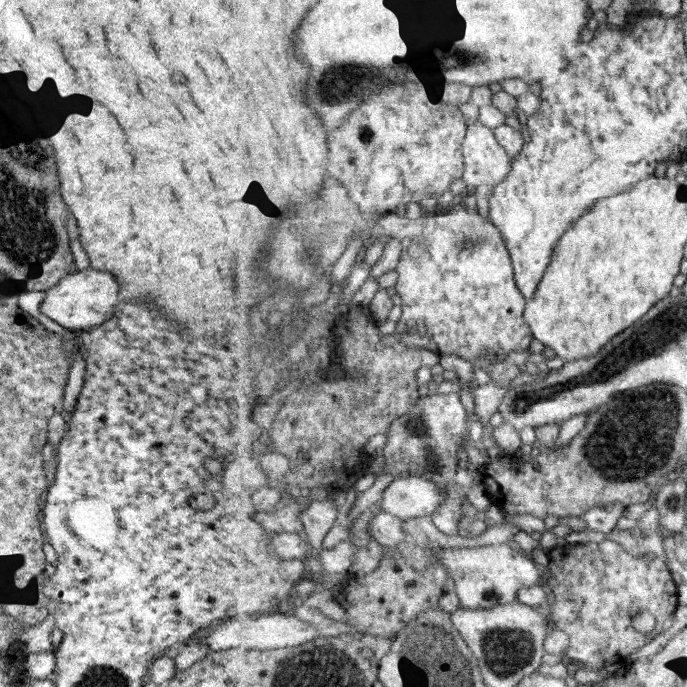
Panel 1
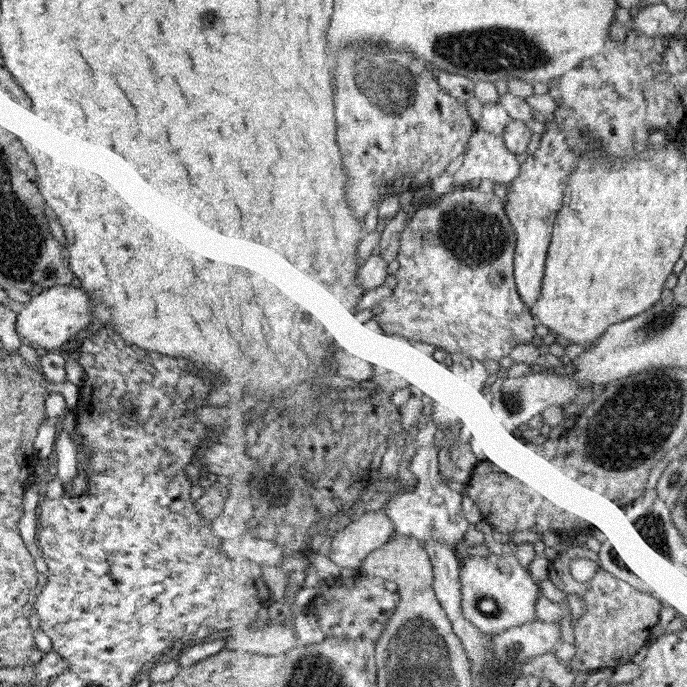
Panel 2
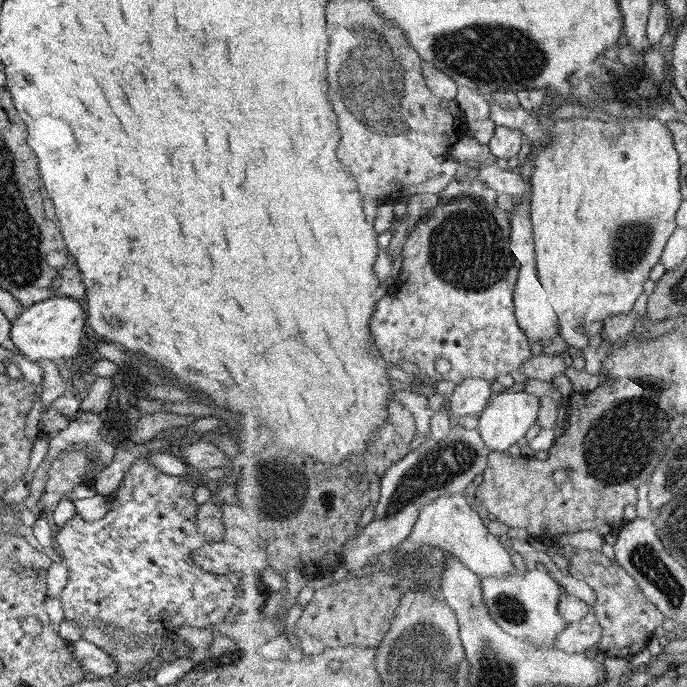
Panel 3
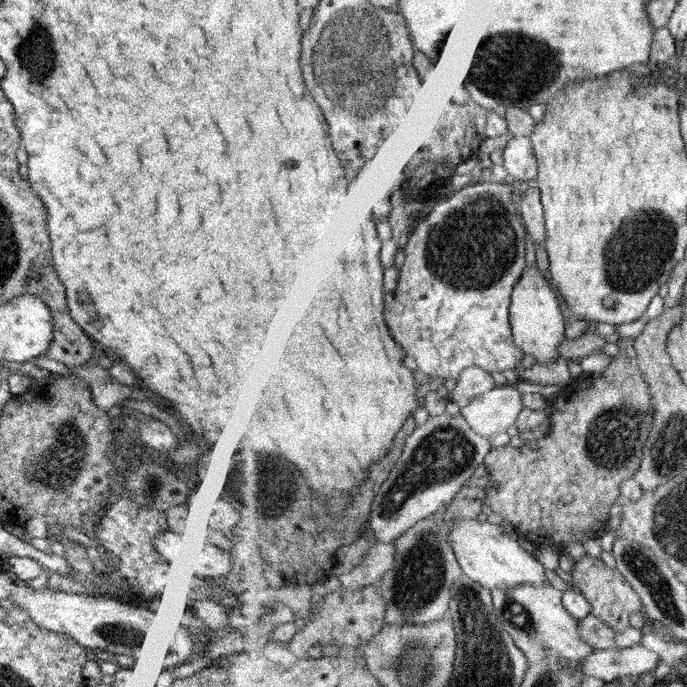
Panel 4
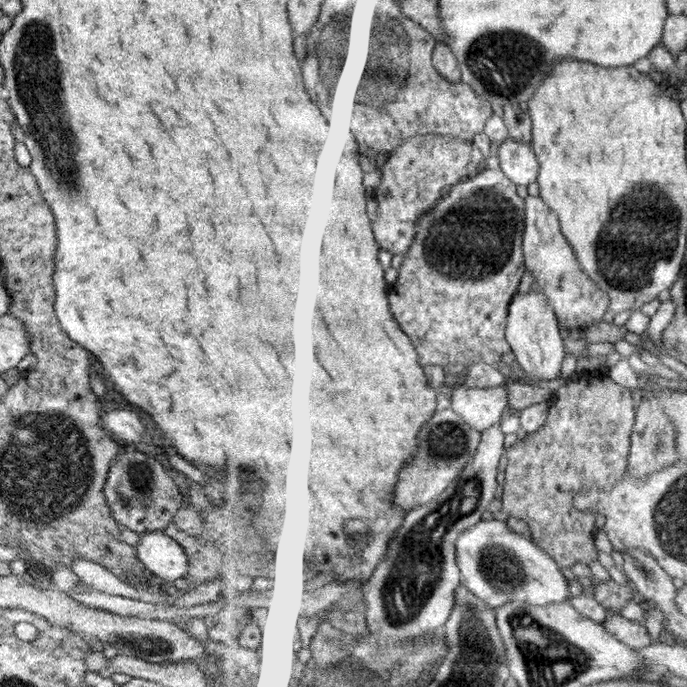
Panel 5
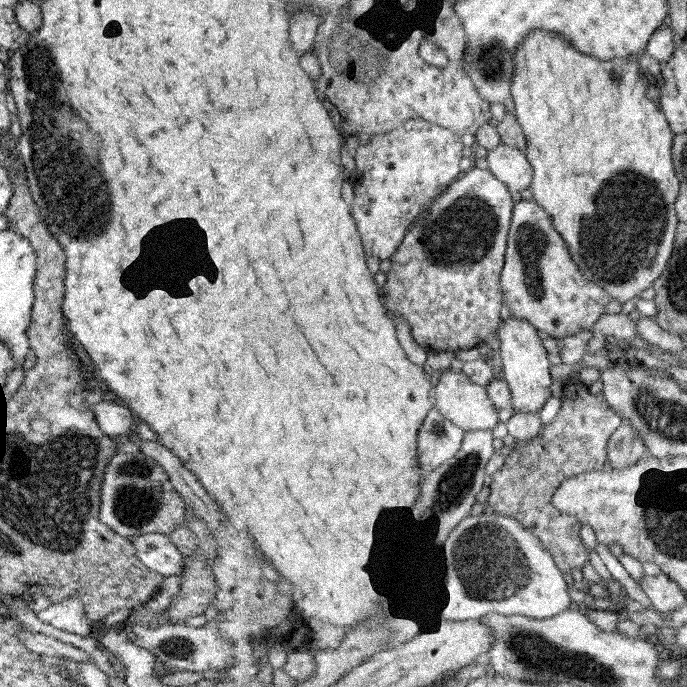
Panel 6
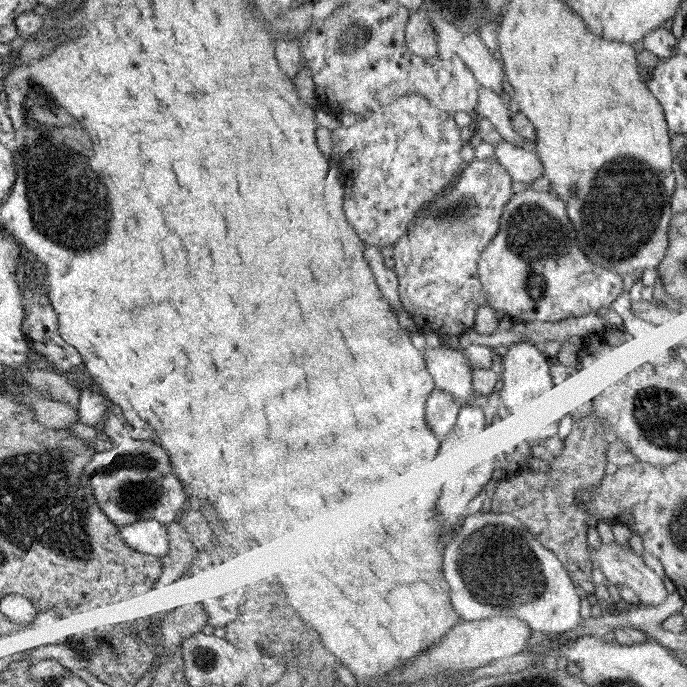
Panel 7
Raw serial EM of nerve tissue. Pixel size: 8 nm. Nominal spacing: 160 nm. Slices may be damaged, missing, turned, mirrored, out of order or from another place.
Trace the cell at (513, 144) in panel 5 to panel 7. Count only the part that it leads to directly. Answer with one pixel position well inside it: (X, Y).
(524, 166)

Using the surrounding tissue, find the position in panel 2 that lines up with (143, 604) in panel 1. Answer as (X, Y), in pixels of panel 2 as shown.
(136, 614)

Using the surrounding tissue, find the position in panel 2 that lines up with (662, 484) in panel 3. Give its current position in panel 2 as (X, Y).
(662, 466)

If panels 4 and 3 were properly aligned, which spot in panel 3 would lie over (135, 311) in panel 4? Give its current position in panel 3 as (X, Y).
(150, 323)

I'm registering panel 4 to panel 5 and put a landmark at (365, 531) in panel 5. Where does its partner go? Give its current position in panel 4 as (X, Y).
(364, 534)

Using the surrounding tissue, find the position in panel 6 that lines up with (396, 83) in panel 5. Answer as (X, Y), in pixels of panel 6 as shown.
(387, 82)

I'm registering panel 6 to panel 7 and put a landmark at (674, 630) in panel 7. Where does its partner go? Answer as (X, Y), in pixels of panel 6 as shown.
(663, 622)

